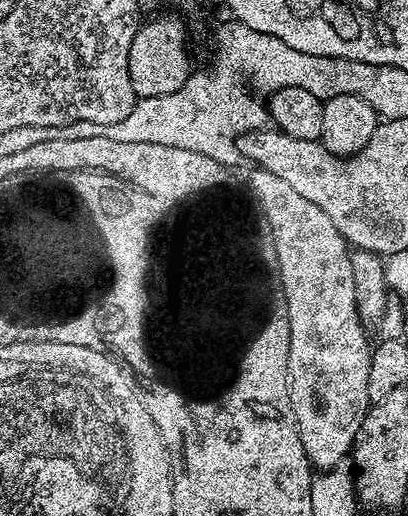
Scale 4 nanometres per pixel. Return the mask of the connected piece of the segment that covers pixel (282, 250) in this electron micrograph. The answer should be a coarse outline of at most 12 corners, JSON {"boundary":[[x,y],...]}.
{"boundary":[[261,168],[250,190],[288,308],[286,376],[315,471],[372,405],[352,250]]}

